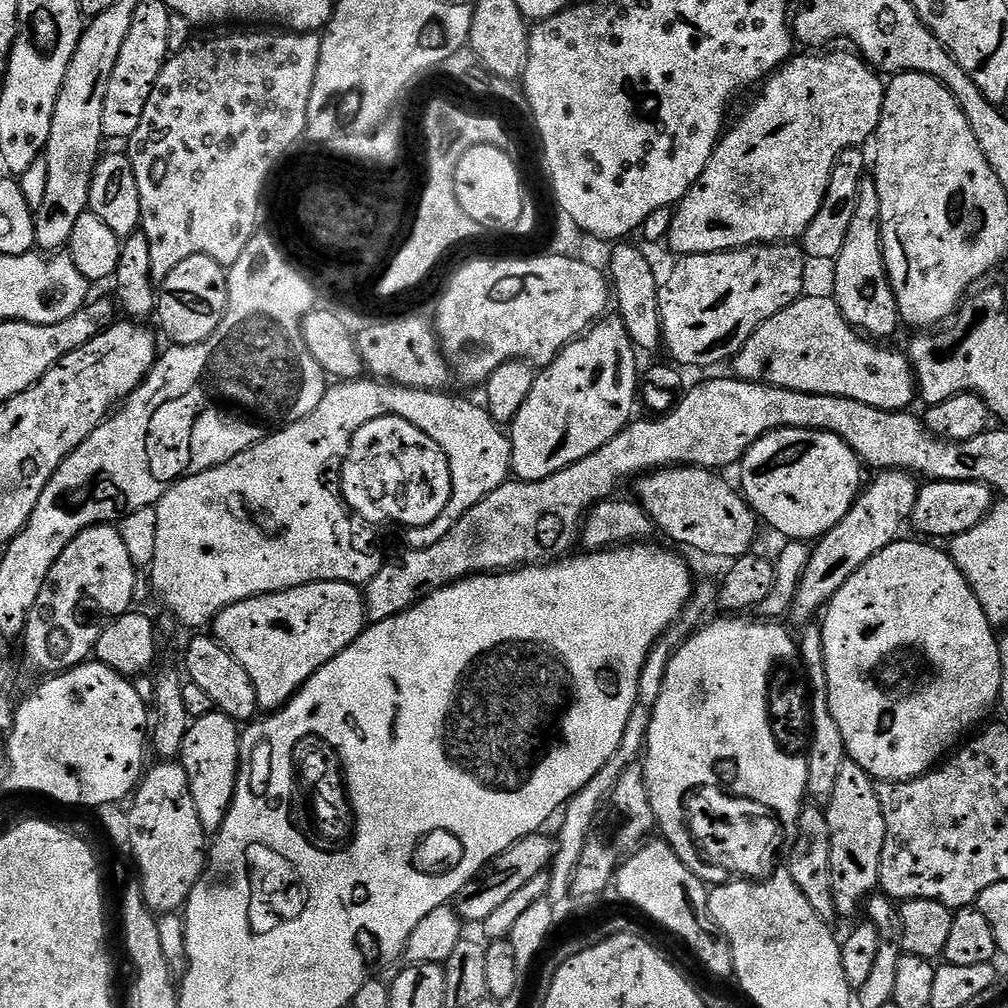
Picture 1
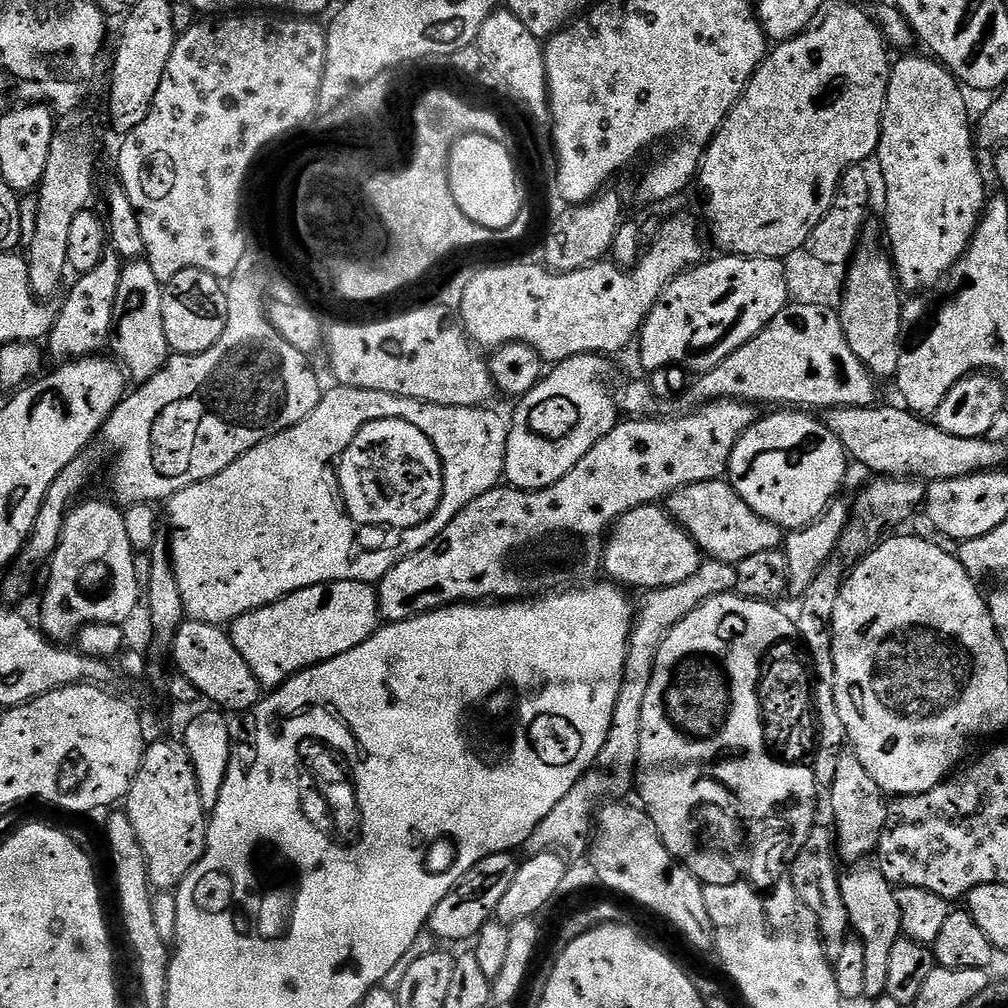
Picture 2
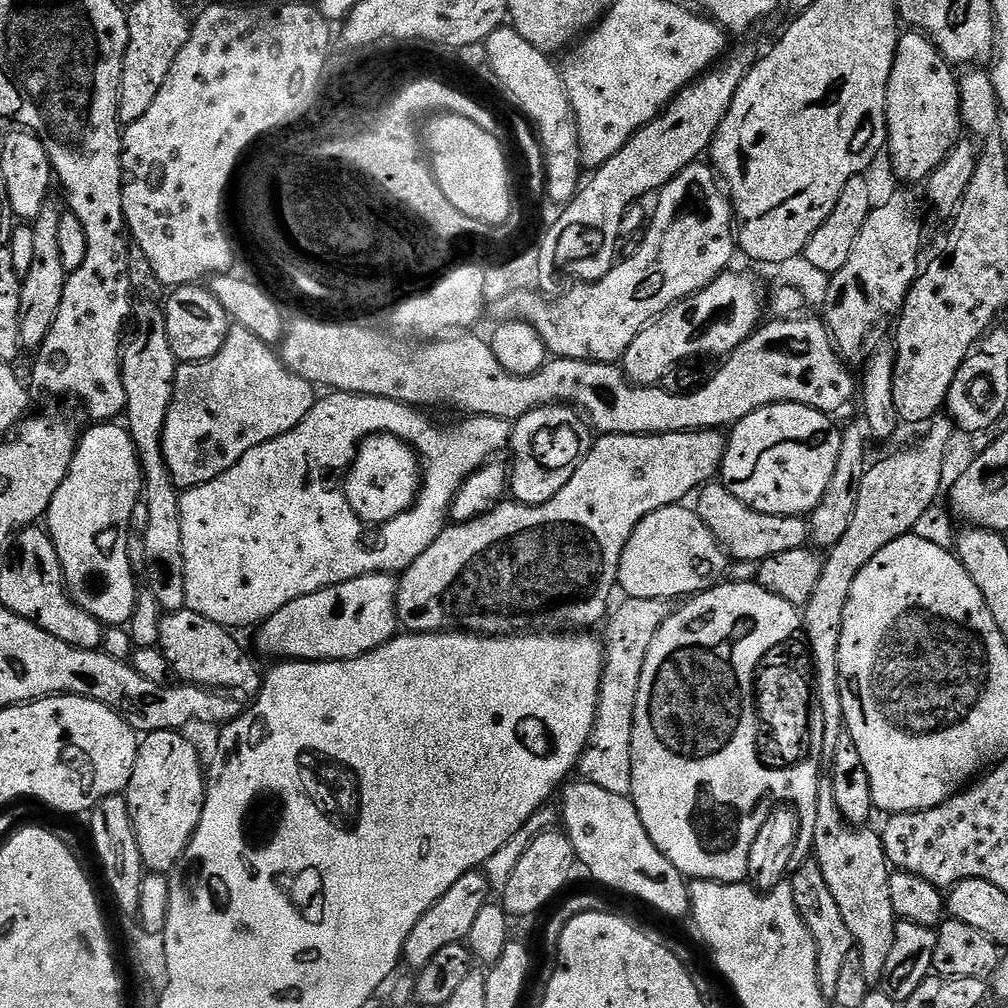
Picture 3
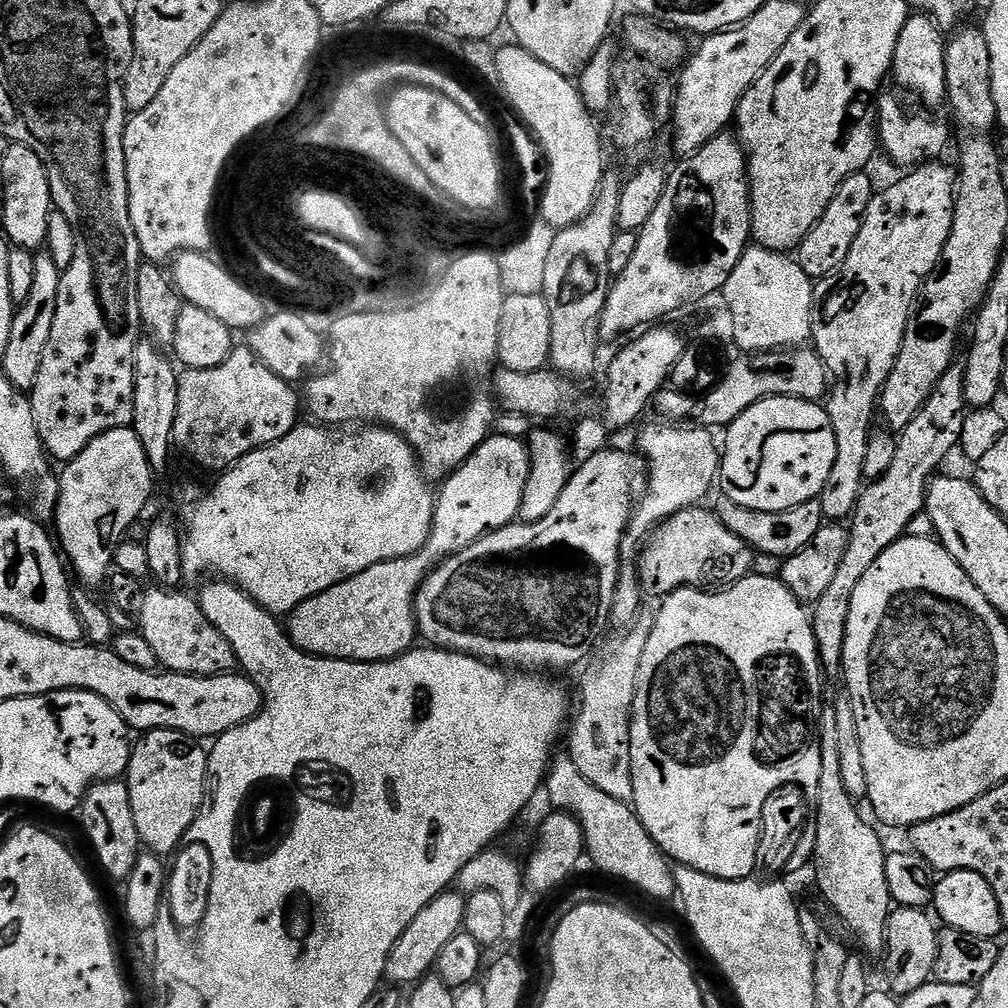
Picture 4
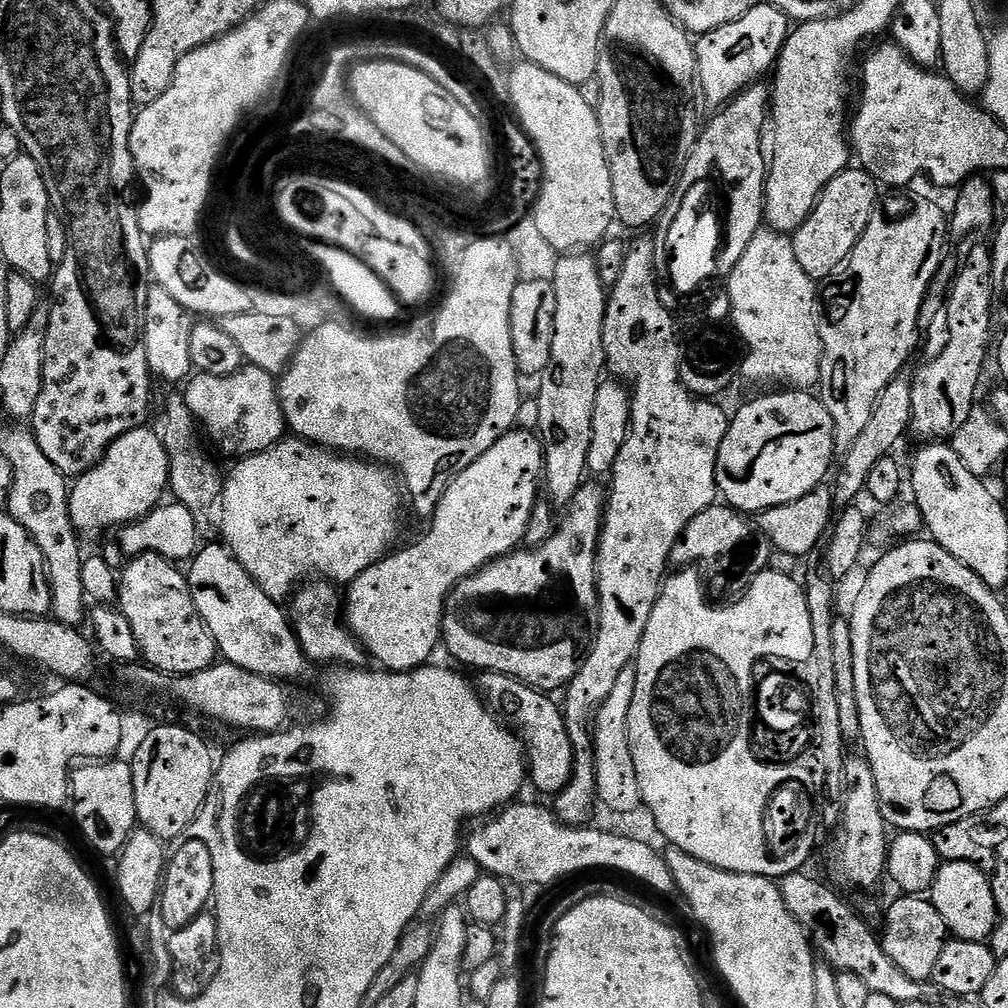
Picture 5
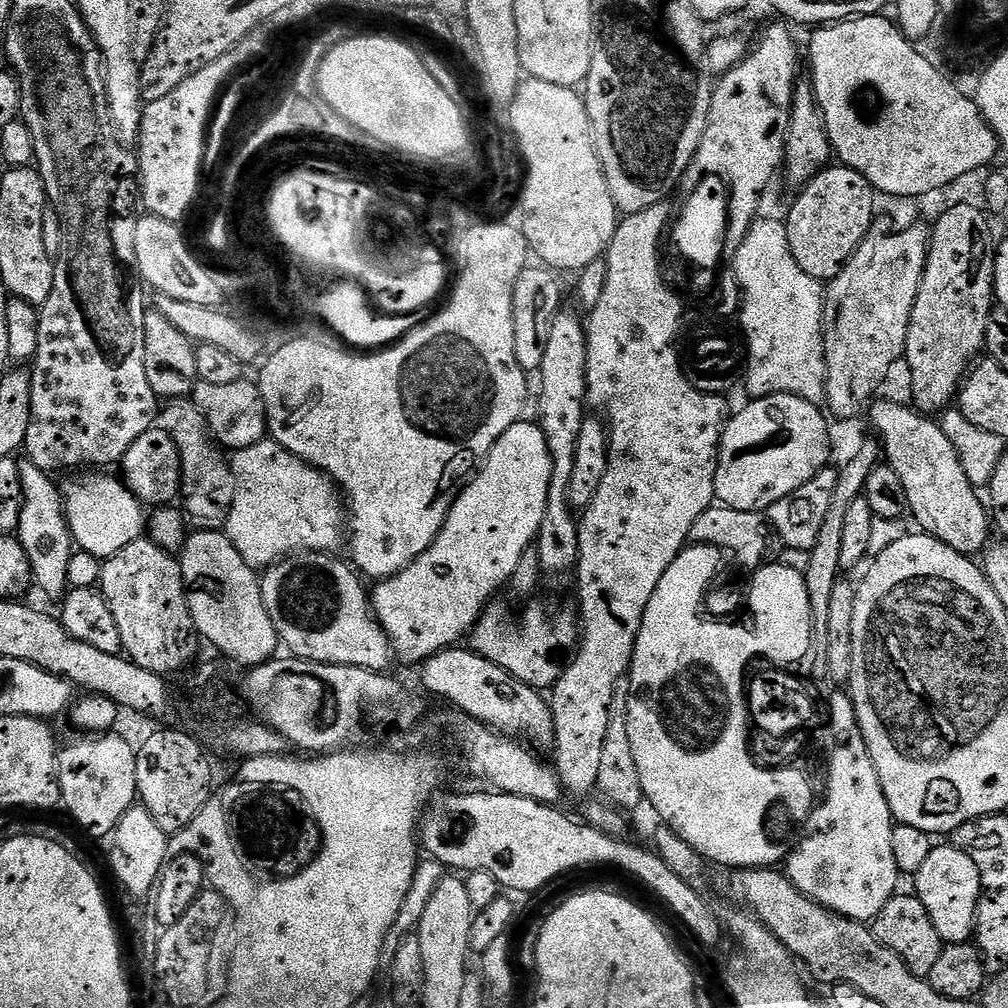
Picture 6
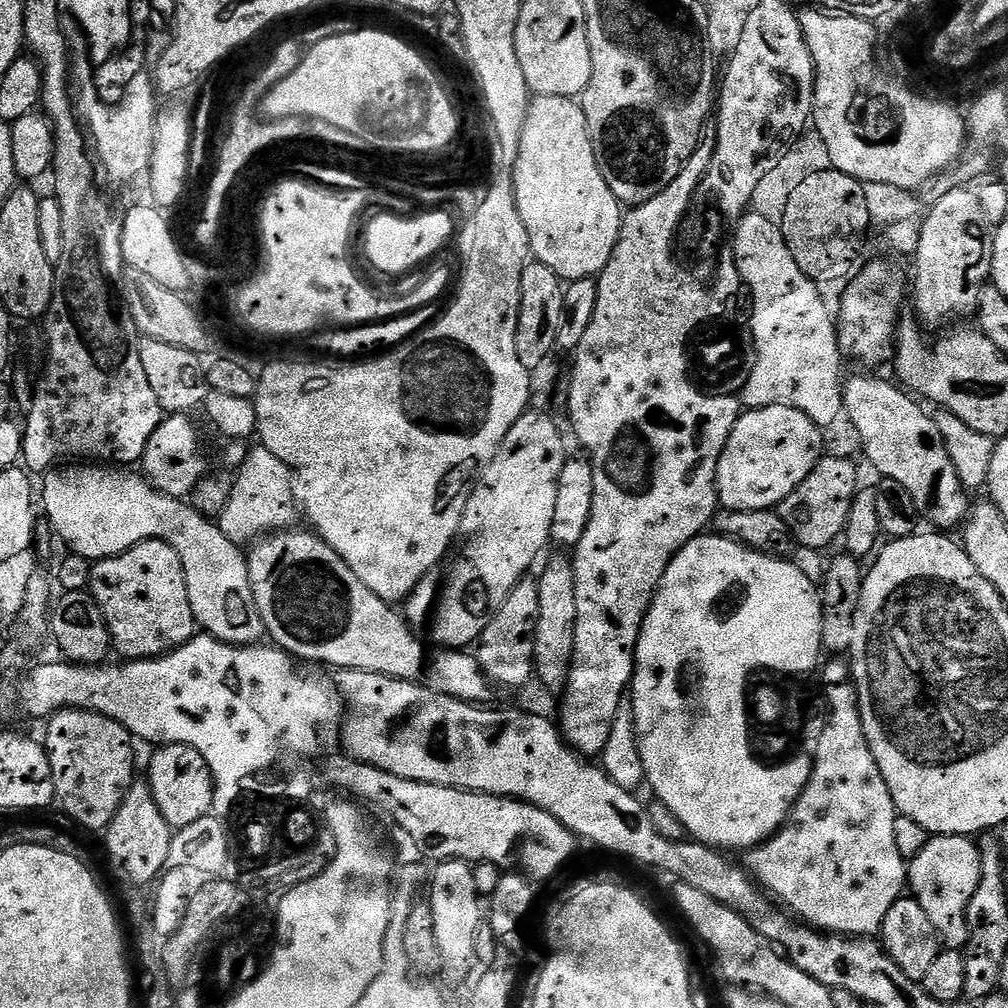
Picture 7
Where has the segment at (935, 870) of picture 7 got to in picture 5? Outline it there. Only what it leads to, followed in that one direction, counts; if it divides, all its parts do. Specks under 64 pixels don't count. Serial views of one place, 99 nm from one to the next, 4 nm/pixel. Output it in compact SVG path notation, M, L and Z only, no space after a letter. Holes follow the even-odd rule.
M945 859L932 883L930 899L938 914L942 914L942 922L946 922L949 933L955 939L970 942L991 941L998 919L994 890L990 886L988 875L978 864Z

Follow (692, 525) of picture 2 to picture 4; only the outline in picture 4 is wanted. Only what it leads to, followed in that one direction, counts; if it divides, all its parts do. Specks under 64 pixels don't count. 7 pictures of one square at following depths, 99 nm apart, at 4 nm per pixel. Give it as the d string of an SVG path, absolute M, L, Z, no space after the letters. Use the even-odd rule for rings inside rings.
M727 498L721 501L718 515L726 526L726 530L738 534L742 542L746 542L749 548L759 554L774 554L781 558L796 555L810 546L811 540L826 523L819 499L802 502L802 506L781 512L750 510L746 506L738 506L733 500Z

